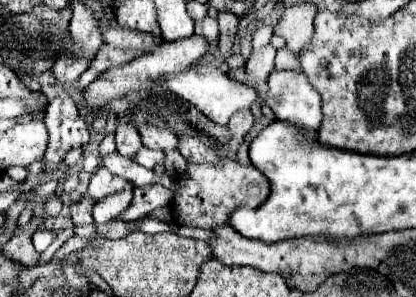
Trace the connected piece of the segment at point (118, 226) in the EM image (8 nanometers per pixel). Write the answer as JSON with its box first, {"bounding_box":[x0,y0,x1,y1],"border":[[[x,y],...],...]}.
{"bounding_box":[95,220,129,239],"border":[[[111,220],[111,227],[107,225],[97,226],[95,237],[104,236],[108,239],[118,239],[125,237],[129,233],[129,222]]]}

